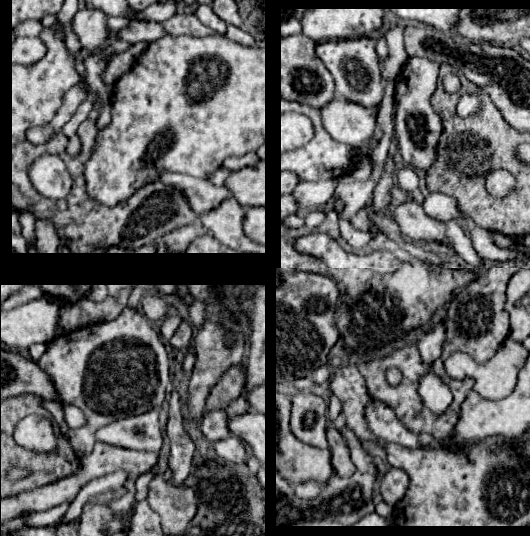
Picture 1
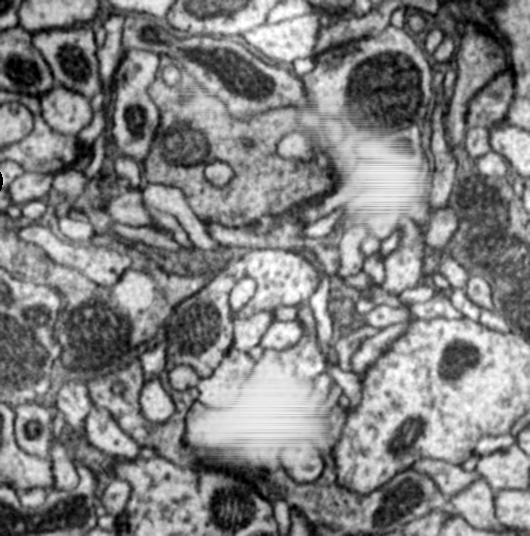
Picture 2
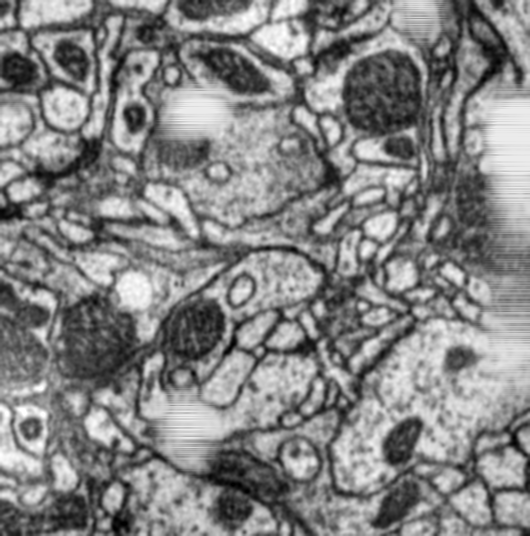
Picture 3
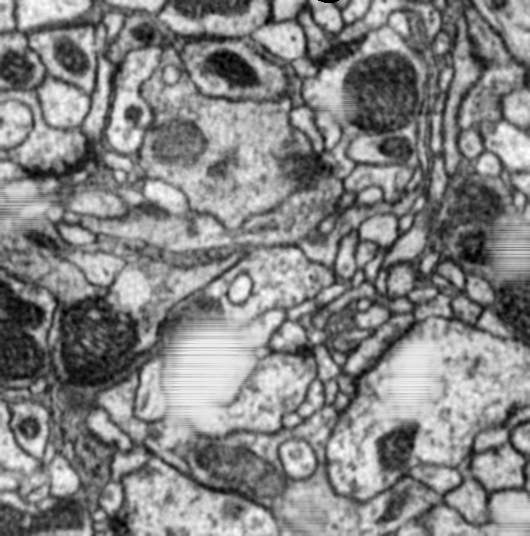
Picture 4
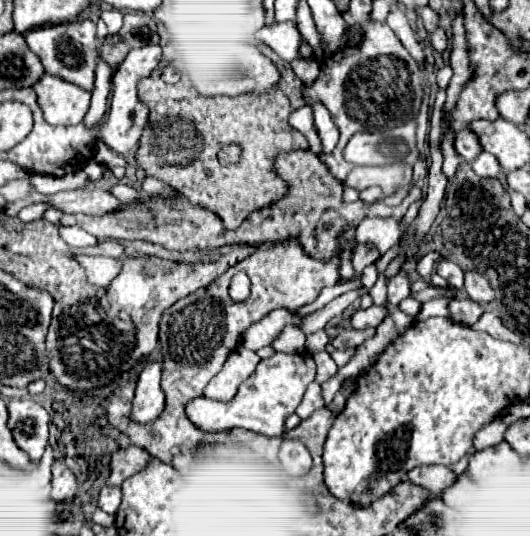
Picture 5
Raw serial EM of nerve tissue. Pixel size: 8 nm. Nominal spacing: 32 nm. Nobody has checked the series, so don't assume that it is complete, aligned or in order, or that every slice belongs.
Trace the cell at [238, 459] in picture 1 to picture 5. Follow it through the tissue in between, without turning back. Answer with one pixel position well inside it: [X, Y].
[487, 165]

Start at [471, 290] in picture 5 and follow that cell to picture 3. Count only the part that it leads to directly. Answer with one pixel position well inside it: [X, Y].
[478, 291]

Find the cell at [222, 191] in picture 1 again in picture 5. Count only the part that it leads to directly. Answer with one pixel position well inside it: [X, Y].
[436, 479]

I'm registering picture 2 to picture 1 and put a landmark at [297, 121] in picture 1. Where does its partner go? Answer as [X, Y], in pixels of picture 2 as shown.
[17, 113]

